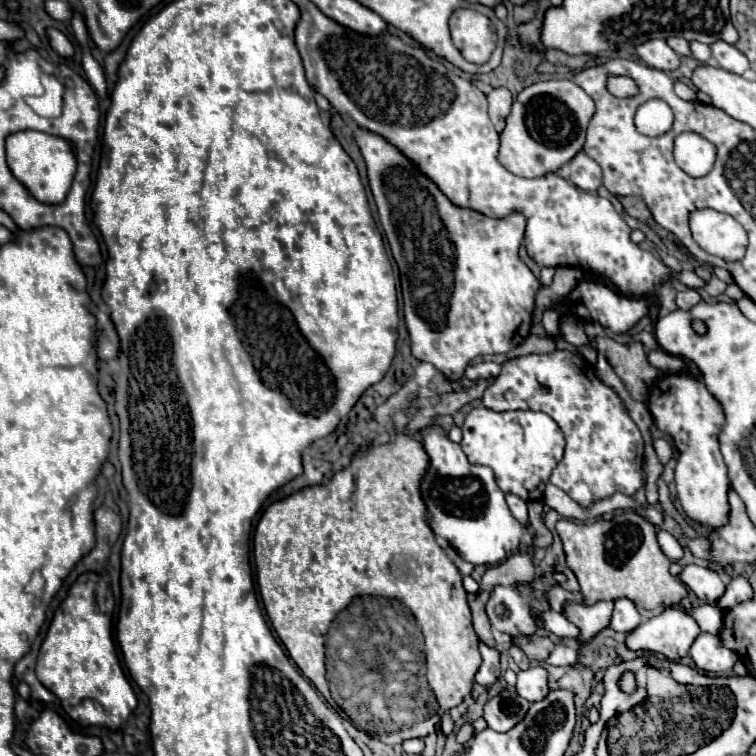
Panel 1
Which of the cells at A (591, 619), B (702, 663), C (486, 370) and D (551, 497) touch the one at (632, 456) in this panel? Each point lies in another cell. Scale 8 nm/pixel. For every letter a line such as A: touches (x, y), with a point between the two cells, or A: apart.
A: apart
B: apart
C: touches (498, 375)
D: touches (592, 501)

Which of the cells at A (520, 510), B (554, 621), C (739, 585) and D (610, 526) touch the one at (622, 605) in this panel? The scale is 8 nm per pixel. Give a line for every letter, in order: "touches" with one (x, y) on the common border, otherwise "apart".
A: apart
B: apart
C: apart
D: touches (633, 605)

